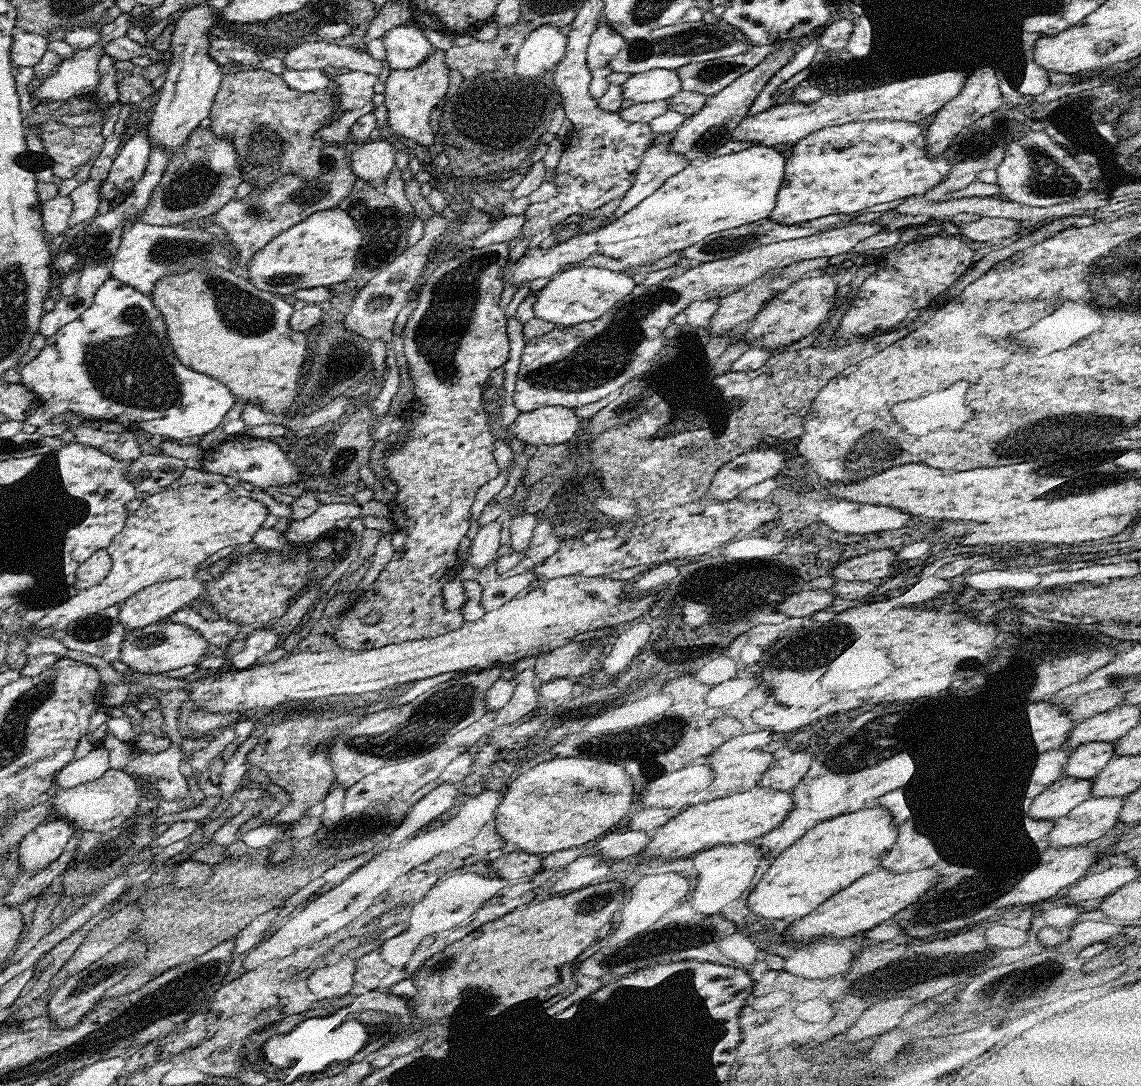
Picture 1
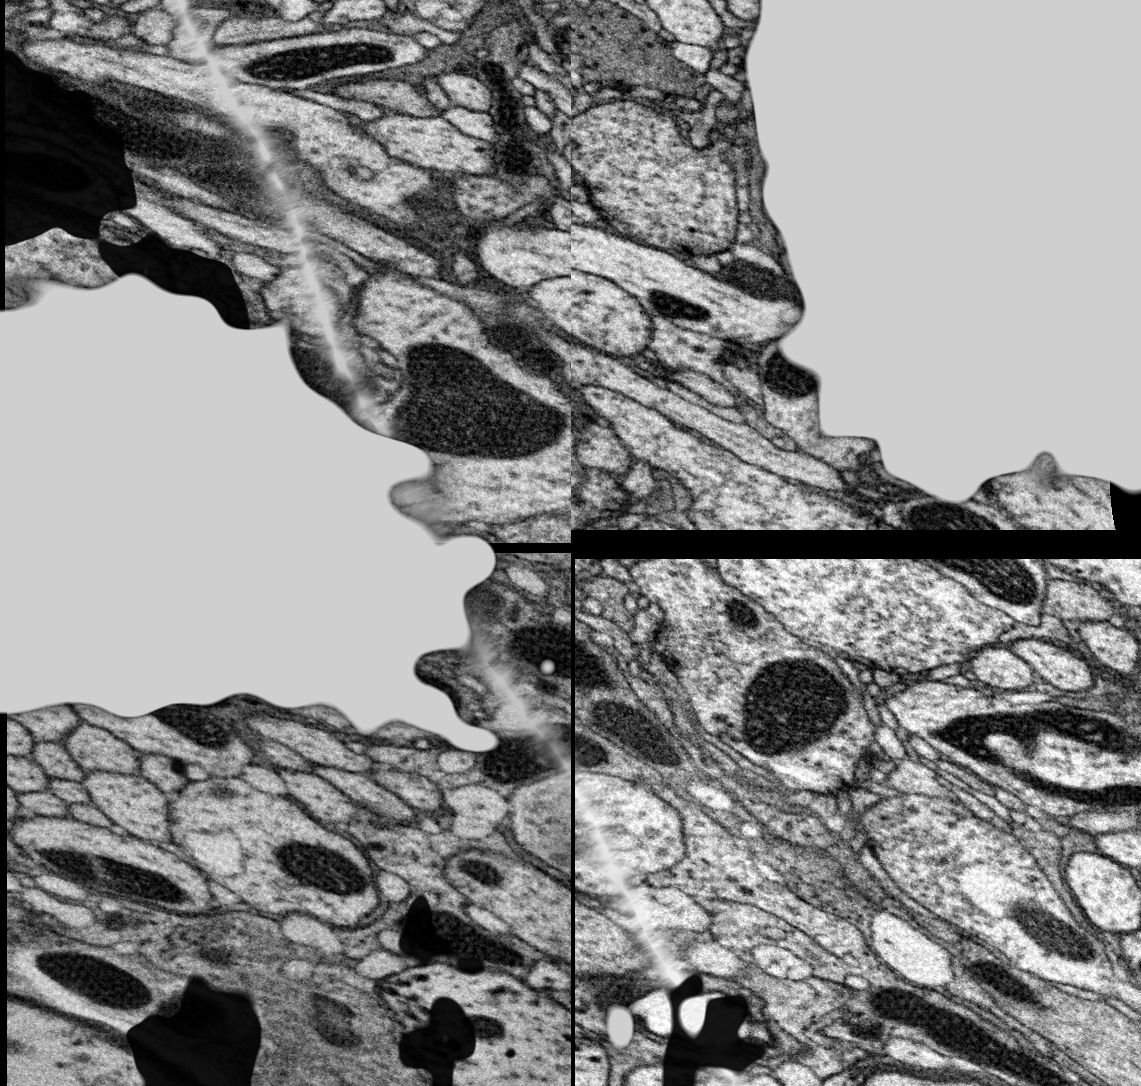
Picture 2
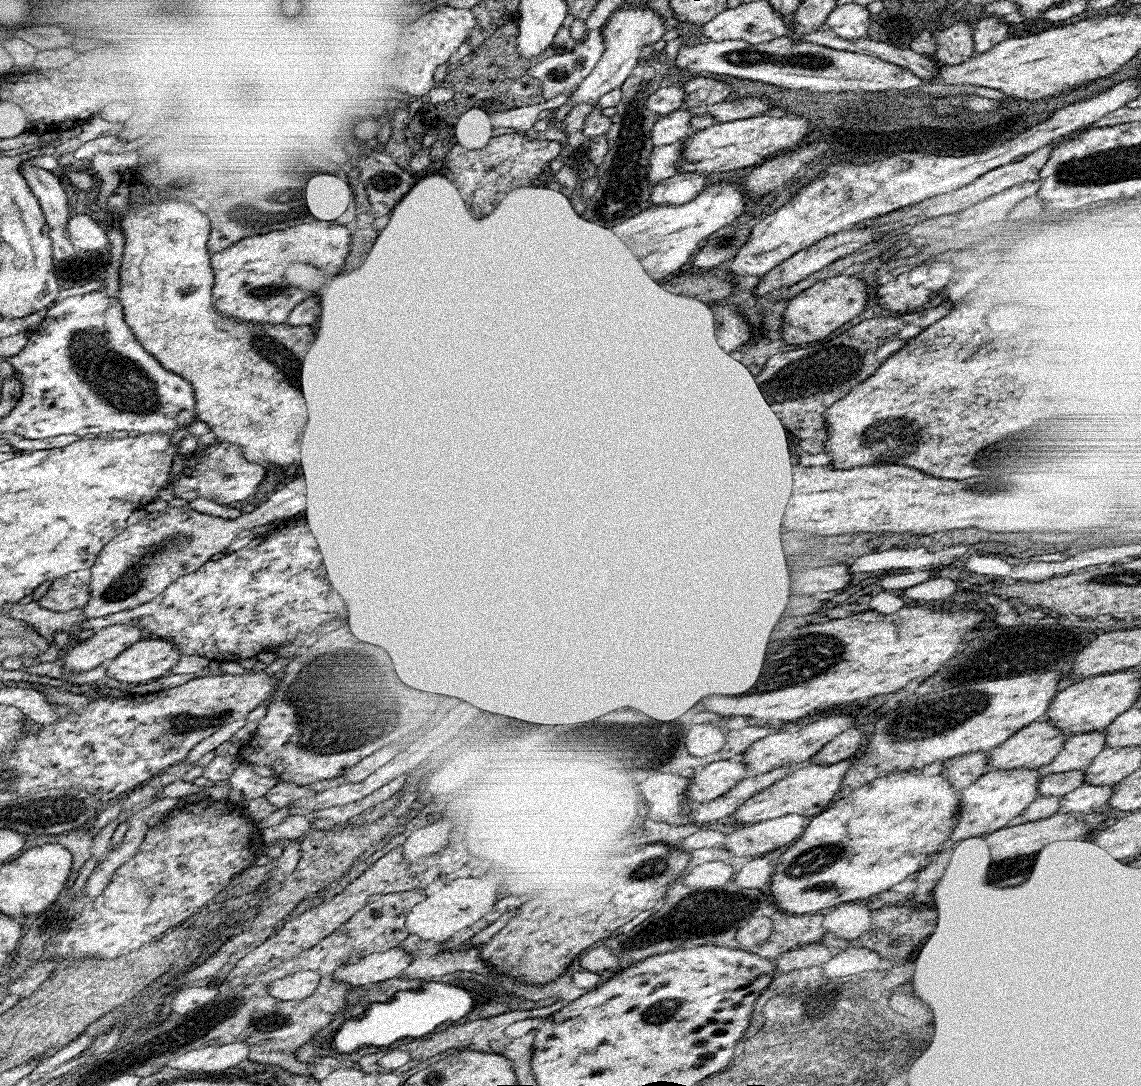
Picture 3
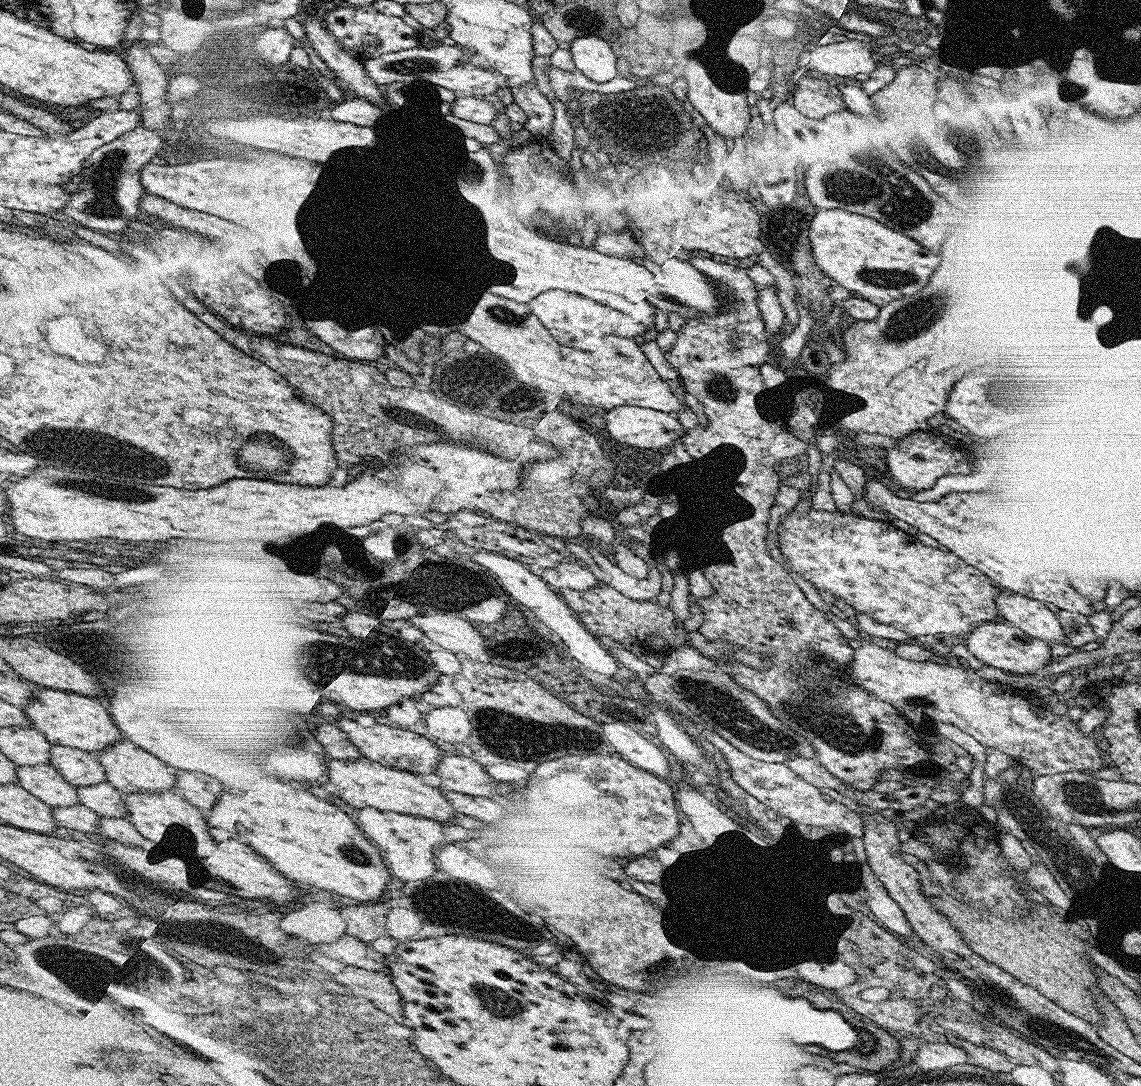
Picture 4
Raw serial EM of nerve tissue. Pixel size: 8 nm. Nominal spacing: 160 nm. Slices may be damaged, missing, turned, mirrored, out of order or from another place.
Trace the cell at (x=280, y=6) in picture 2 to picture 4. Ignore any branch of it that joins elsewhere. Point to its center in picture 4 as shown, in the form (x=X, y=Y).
(x=275, y=45)

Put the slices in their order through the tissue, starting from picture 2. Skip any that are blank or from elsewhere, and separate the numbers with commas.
2, 3, 4, 1

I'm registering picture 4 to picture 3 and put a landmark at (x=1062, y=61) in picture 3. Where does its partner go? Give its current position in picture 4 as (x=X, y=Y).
(x=62, y=72)

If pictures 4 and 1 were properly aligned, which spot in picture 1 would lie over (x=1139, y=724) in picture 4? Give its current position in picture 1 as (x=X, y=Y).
(x=32, y=724)

